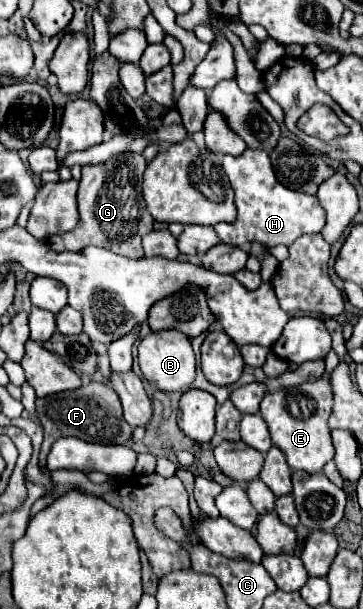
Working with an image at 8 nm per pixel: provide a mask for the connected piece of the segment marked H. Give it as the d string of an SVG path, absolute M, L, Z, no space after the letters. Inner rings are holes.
M246 149L242 155L222 157L222 169L228 175L228 181L236 193L238 219L236 223L218 223L214 231L220 241L228 245L244 245L244 243L260 243L264 247L290 245L300 235L320 233L326 221L326 211L320 207L314 195L298 193L284 187L272 169L272 161L264 149Z

